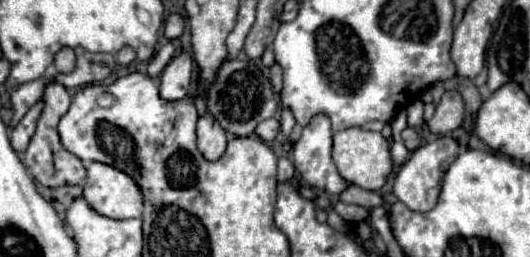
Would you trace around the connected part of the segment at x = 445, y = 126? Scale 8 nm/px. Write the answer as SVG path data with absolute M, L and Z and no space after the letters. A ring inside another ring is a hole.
M451 90L443 94L435 110L435 116L427 122L427 126L433 134L449 134L455 128L459 128L461 122L463 122L463 98L459 92Z

